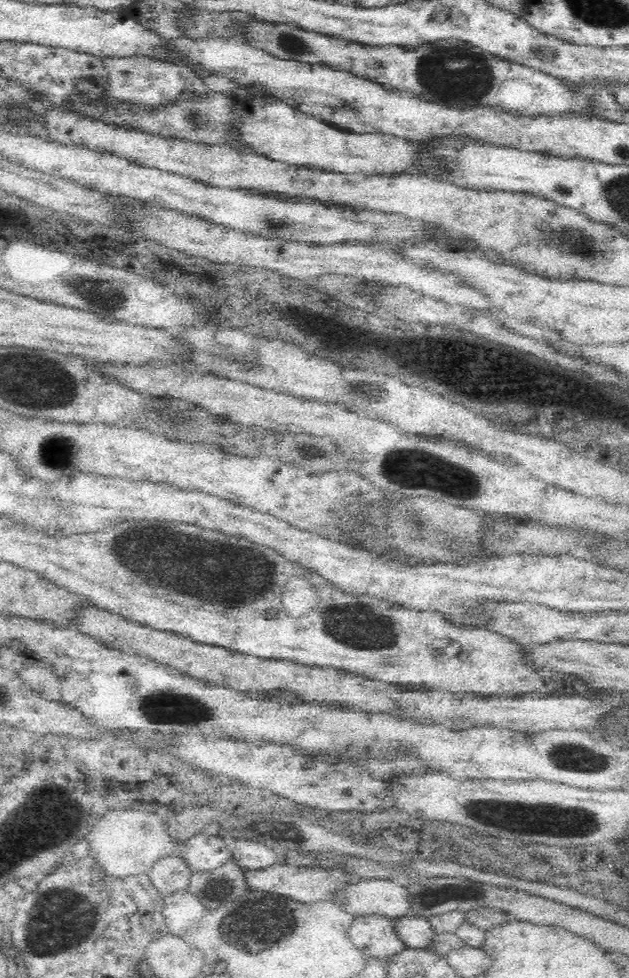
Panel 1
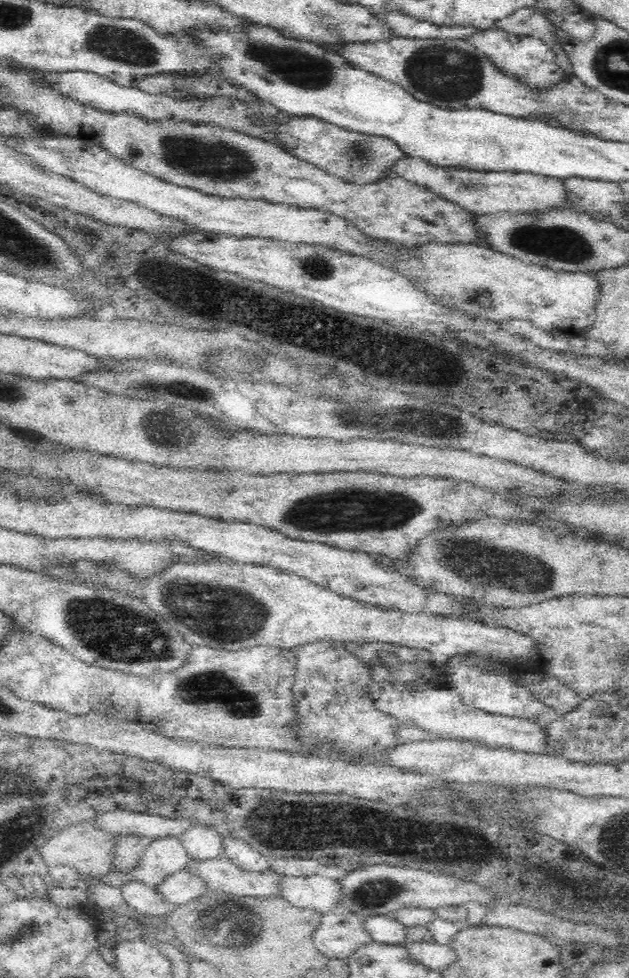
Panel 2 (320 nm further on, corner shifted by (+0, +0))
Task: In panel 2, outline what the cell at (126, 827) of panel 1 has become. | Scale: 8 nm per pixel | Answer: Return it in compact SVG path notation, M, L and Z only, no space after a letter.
M83 822L67 826L64 831L60 830L60 834L54 835L54 838L46 842L40 851L48 866L52 867L48 875L58 887L78 888L80 874L99 879L112 871L112 862L116 860L116 844L118 835L108 829L102 829L98 822L94 822L94 826Z

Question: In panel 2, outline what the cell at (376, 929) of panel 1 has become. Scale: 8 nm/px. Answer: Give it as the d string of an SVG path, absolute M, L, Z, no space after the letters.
M352 911L324 913L314 932L314 946L328 958L348 959L358 948L373 940L364 929L364 922L366 917Z

